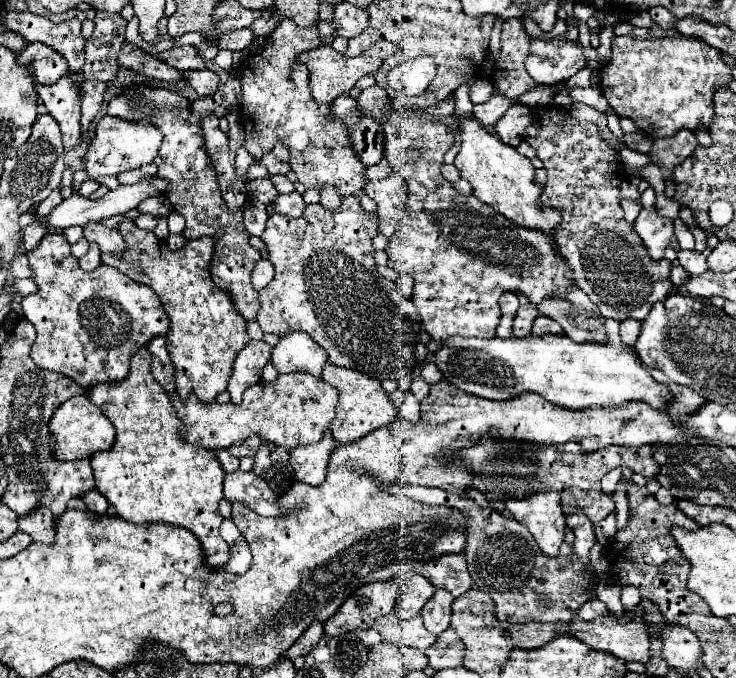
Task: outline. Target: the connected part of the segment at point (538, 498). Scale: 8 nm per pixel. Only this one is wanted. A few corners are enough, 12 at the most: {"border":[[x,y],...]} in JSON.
{"border":[[560,493],[506,501],[548,557],[558,557],[566,517]]}

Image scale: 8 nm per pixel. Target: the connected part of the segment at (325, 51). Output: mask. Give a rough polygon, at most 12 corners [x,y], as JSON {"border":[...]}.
{"border":[[332,47],[298,55],[318,103],[332,103],[386,55],[374,49],[346,57]]}

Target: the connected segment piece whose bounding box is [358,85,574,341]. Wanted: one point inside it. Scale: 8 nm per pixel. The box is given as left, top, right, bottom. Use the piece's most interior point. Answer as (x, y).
(461, 253)

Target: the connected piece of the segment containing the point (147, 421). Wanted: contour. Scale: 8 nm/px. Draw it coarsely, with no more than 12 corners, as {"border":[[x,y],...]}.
{"border":[[140,349],[126,379],[92,385],[116,427],[90,459],[130,523],[192,531],[224,565],[226,473],[186,443]]}

